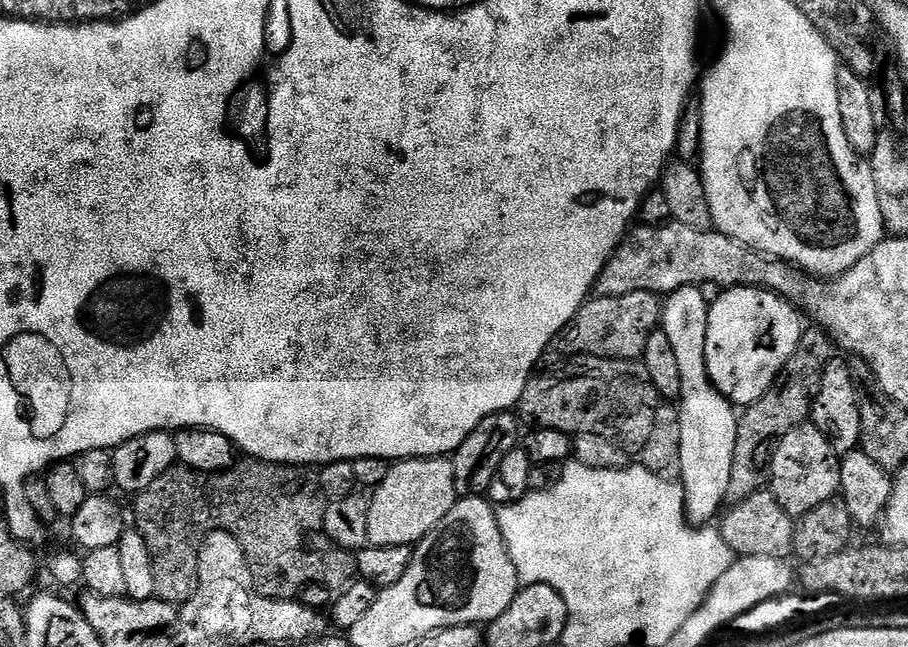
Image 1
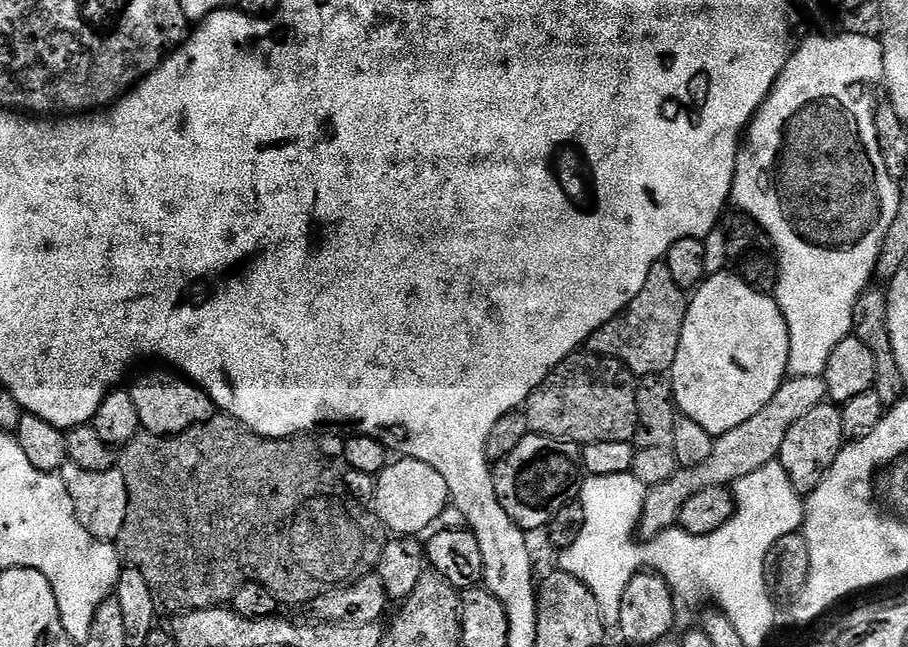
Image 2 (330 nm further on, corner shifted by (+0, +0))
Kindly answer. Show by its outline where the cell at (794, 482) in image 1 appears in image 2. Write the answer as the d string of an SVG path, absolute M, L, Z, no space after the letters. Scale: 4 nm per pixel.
M823 402L814 406L810 414L805 414L794 422L783 439L778 462L800 493L811 494L820 485L822 478L826 478L845 443L841 409L831 402Z

